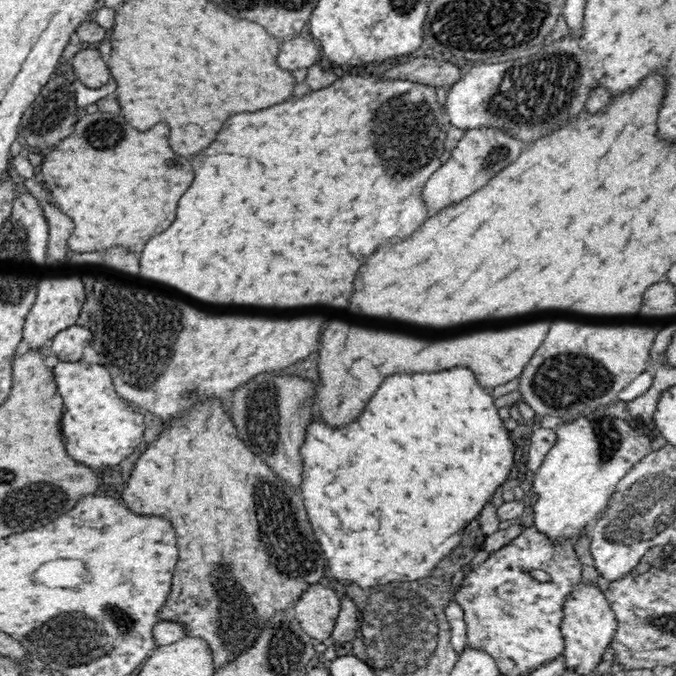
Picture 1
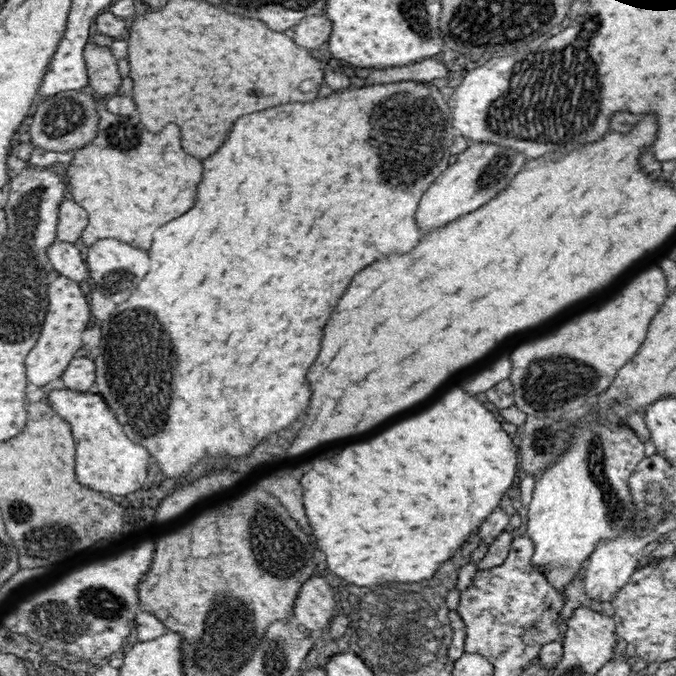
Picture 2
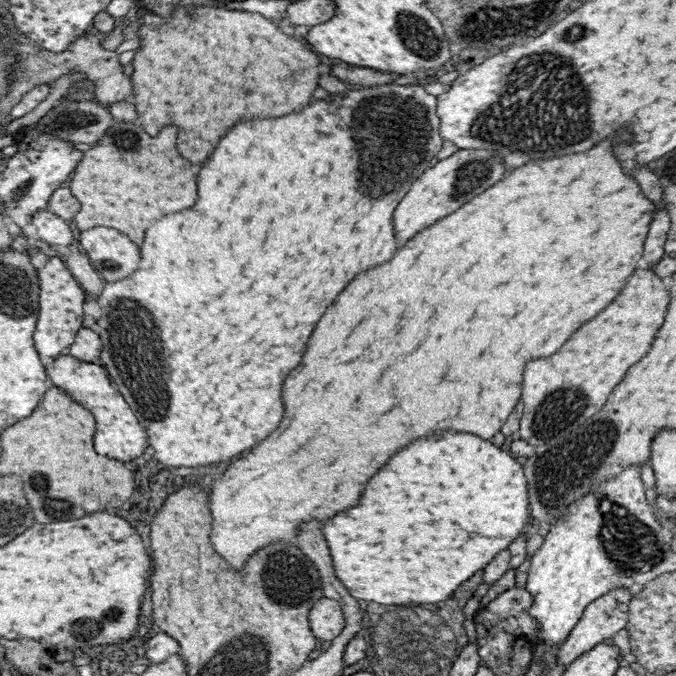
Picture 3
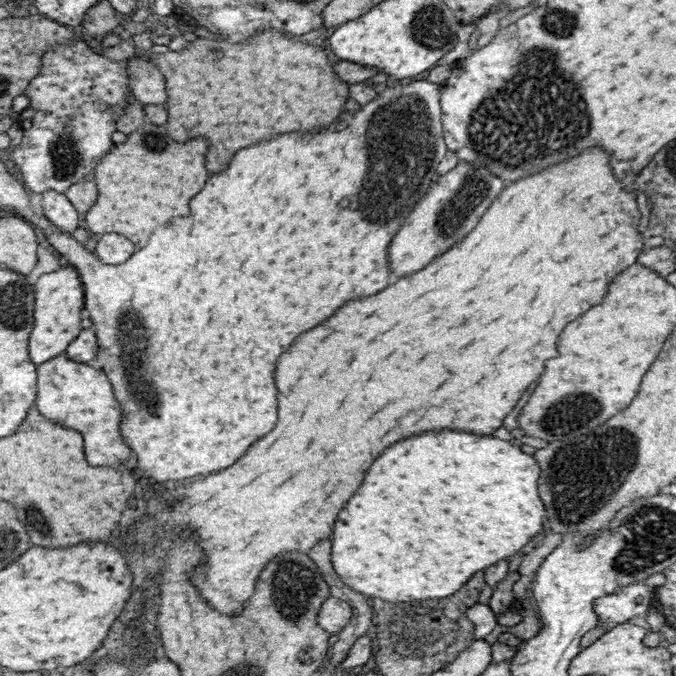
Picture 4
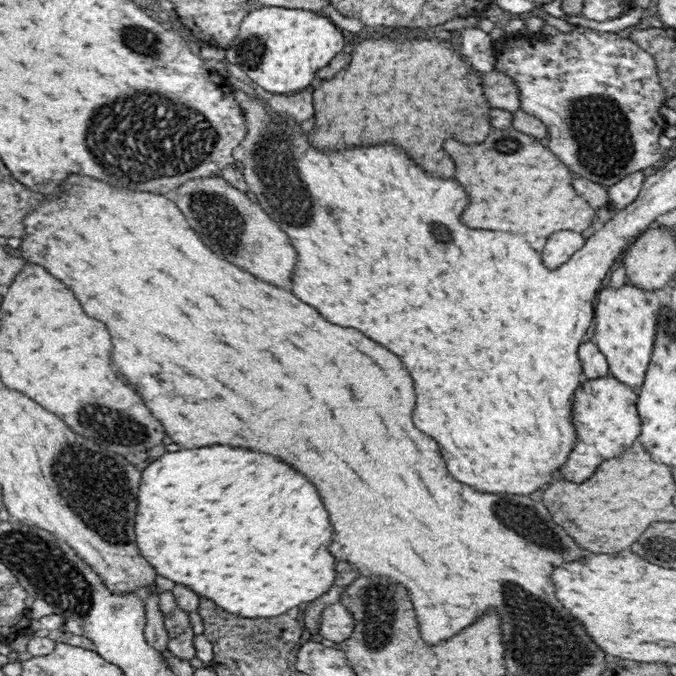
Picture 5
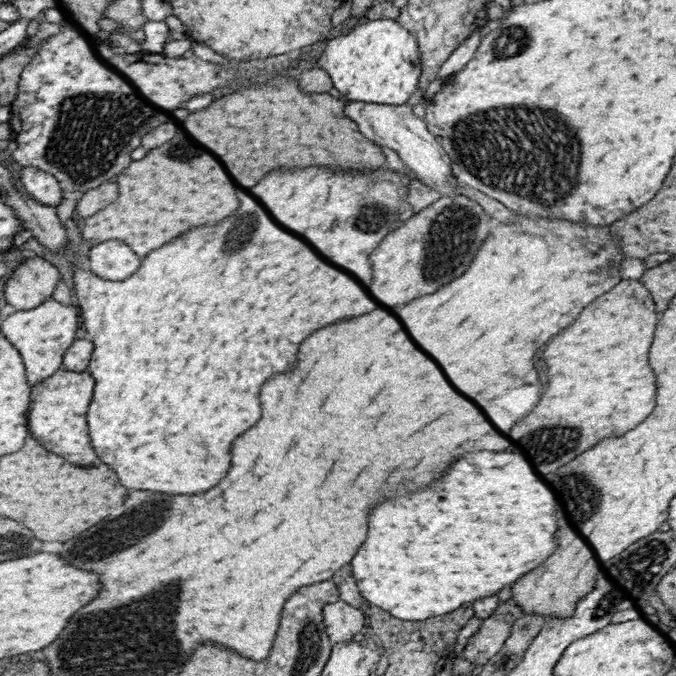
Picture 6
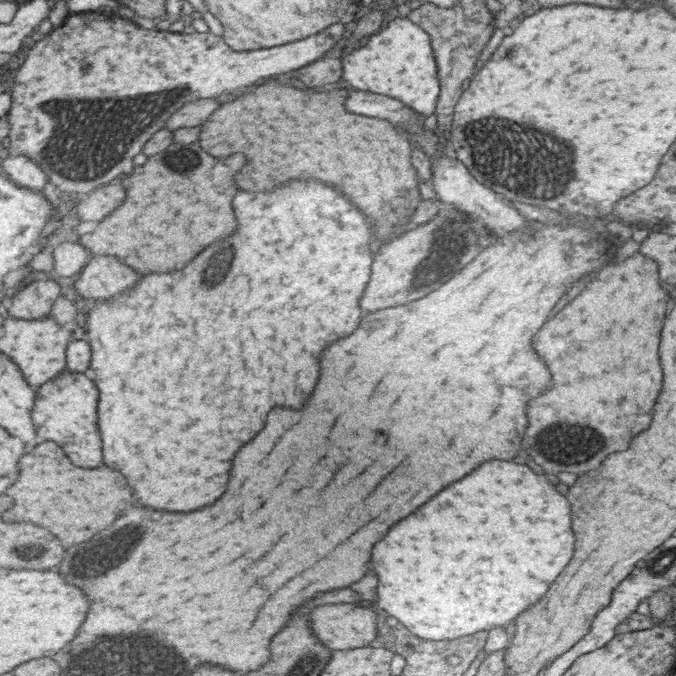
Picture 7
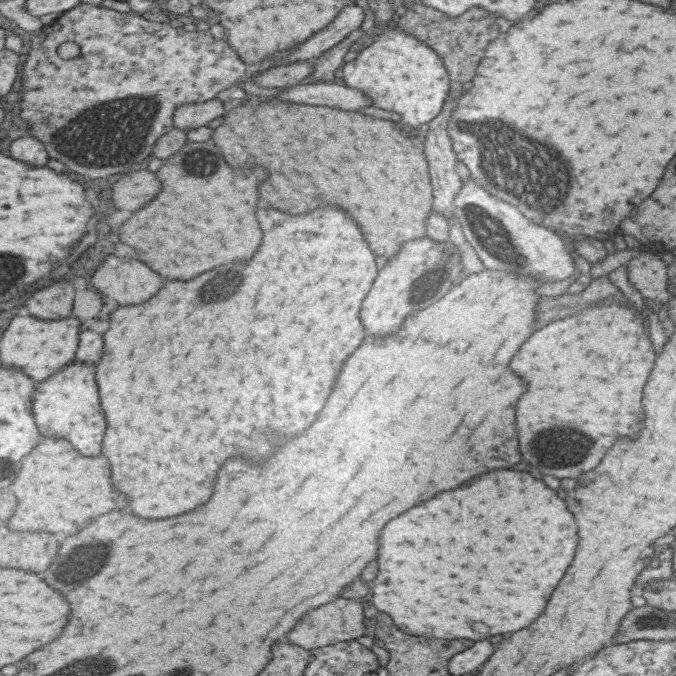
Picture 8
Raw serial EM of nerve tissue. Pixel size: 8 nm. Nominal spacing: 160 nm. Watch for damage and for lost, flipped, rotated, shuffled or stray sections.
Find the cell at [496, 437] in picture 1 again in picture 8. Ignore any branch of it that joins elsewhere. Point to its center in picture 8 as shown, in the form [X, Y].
[489, 553]

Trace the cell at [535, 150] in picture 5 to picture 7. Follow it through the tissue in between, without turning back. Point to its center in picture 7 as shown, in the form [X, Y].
[175, 206]

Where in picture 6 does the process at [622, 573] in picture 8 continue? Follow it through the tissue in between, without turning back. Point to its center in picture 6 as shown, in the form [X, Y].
[614, 495]

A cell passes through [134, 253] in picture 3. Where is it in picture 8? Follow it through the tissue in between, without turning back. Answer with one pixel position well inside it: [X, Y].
[122, 282]

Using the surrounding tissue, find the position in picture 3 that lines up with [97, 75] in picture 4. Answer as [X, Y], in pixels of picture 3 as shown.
[83, 91]

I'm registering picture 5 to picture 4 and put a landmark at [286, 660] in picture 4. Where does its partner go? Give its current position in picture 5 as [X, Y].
[392, 670]

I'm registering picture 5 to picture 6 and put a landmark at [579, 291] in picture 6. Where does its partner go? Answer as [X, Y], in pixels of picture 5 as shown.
[87, 274]

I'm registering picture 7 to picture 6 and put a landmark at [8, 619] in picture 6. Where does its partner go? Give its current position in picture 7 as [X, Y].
[21, 628]

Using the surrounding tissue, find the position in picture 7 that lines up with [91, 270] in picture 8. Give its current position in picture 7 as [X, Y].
[76, 279]

